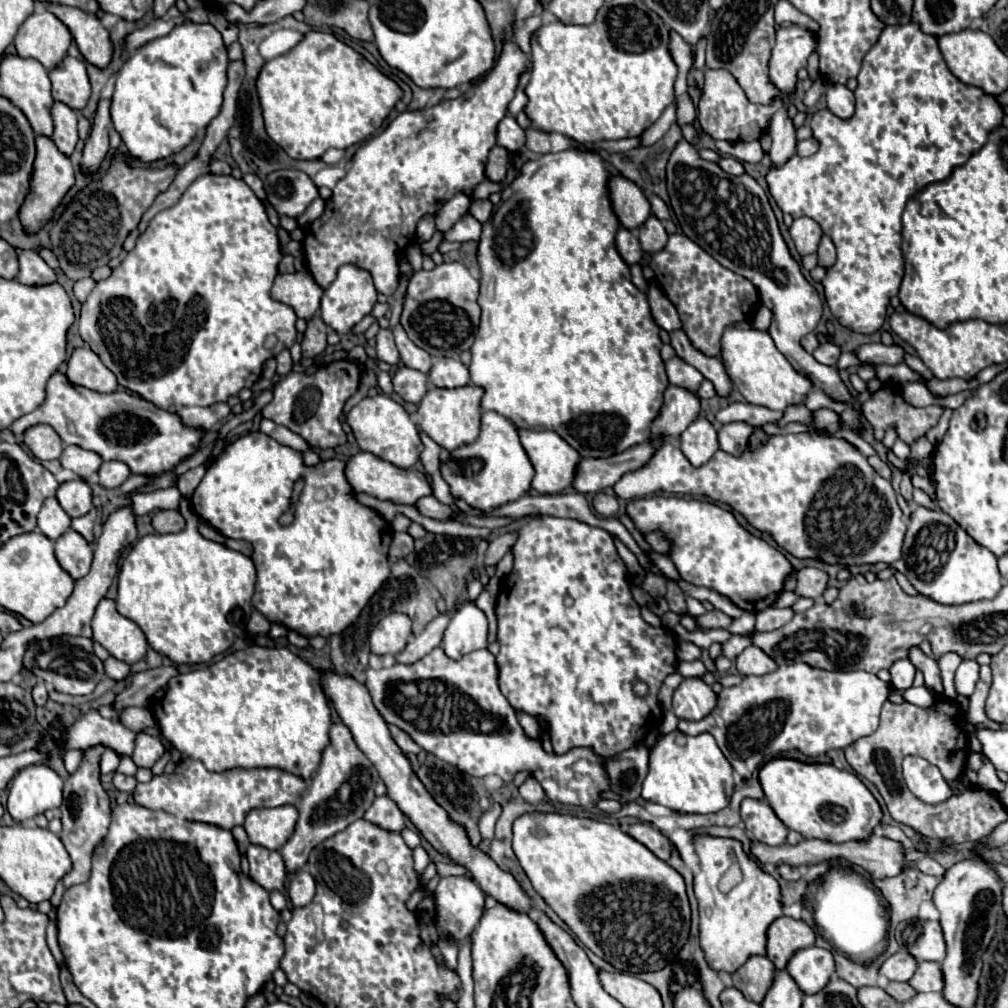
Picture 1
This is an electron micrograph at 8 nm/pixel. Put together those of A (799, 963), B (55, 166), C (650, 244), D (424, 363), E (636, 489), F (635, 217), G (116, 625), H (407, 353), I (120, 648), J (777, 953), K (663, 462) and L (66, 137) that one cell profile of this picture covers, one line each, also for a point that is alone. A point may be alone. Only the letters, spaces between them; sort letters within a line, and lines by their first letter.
A
B
C
D H
E K
F
G I
J
L

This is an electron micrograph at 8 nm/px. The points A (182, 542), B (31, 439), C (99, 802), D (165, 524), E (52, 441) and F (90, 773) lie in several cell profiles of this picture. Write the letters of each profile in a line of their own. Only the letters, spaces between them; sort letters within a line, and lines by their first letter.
A
B E
C F
D

